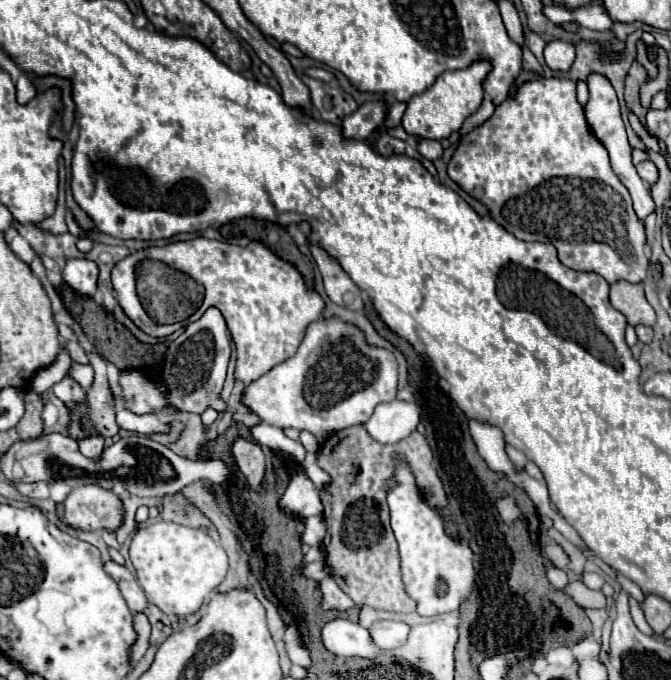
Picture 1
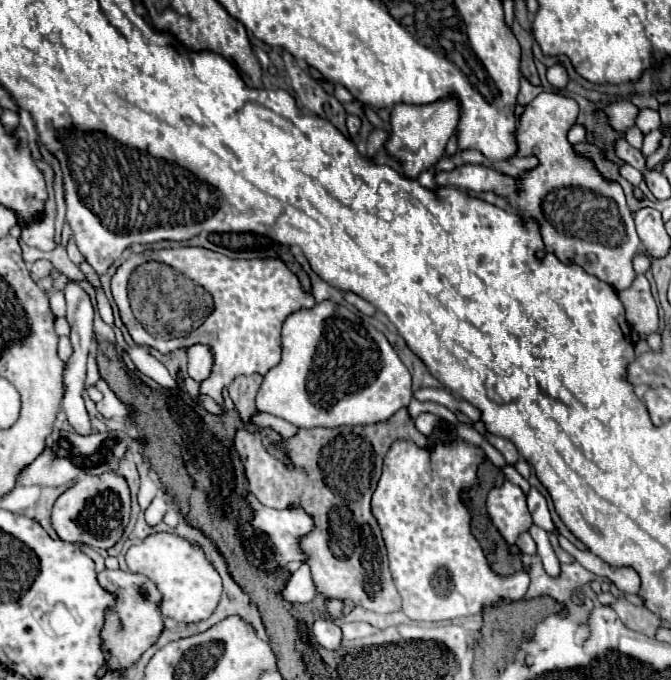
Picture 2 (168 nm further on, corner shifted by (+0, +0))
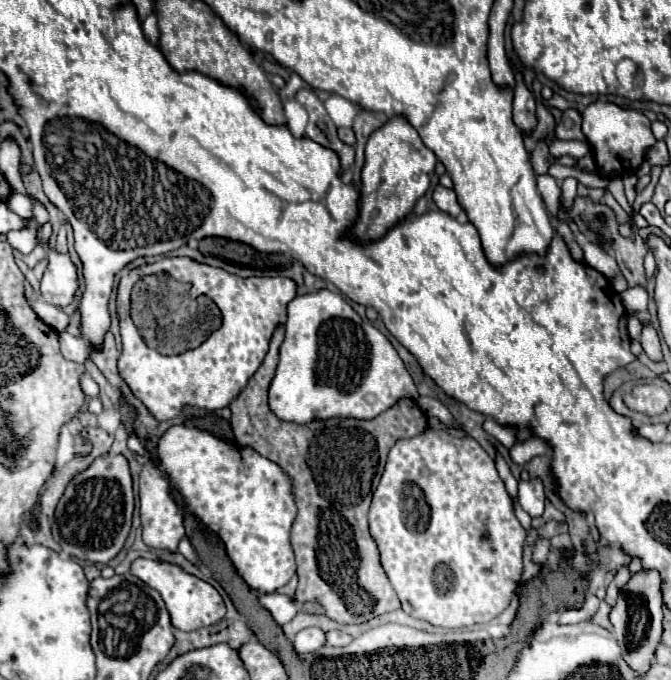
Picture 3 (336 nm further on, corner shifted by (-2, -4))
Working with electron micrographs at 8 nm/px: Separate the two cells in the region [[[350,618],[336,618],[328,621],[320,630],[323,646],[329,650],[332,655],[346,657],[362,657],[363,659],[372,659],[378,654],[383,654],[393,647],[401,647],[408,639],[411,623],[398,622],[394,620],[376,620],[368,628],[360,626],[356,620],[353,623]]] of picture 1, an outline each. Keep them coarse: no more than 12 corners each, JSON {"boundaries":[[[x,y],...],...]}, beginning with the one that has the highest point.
{"boundaries":[[[350,618],[328,621],[320,630],[332,655],[372,659],[384,651],[368,628]],[[376,620],[371,642],[384,652],[401,647],[411,623]]]}

